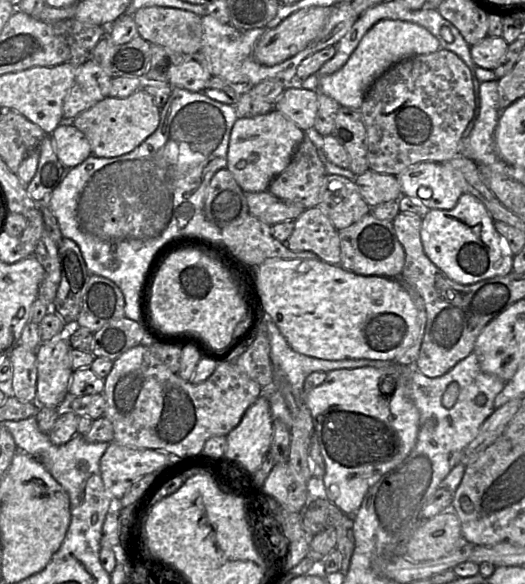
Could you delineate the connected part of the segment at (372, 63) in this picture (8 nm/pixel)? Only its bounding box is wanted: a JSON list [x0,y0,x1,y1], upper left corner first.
[316,20,439,110]

